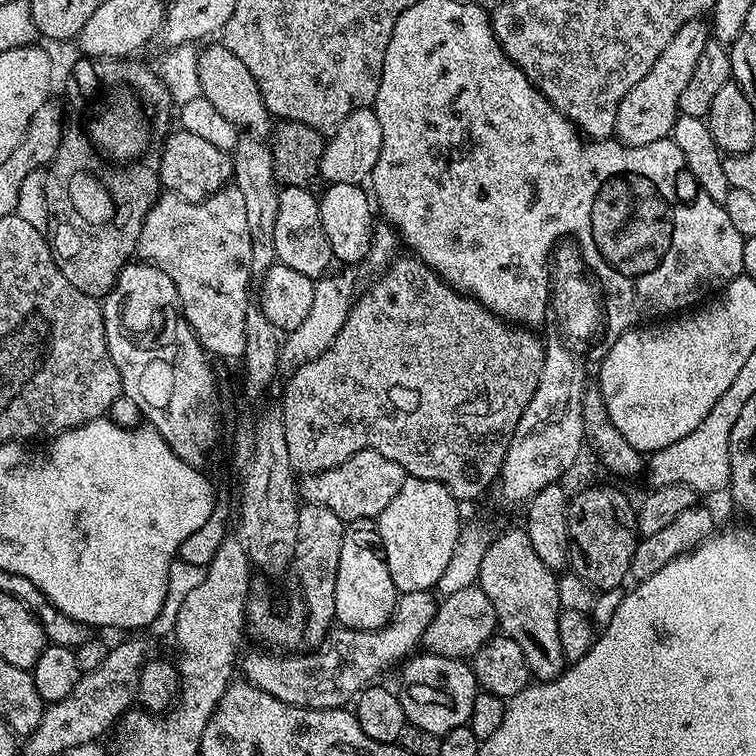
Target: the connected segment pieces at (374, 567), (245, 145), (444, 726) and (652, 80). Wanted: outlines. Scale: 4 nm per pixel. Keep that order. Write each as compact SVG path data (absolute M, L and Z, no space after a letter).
M375 519L354 520L345 527L342 538L342 554L338 558L338 582L334 586L334 610L336 620L343 627L362 630L378 630L390 618L396 605L398 593L394 586L394 578L390 578L390 570L384 561L383 551L380 549L380 534Z
M247 134L237 139L232 151L232 168L234 186L240 189L245 199L246 222L249 223L251 240L251 272L253 277L263 277L274 264L277 250L274 248L275 221L278 218L278 192L280 189L273 174L273 156L271 147L257 137Z
M421 651L407 657L402 667L398 695L407 723L430 730L430 734L438 737L467 725L470 710L474 710L478 685L476 675L465 661Z
M701 18L686 22L670 38L666 50L658 54L658 62L646 70L646 75L635 86L630 86L626 98L616 111L615 139L628 147L646 146L650 142L667 140L672 135L672 127L680 111L678 97L690 82L690 74L694 74L694 66L698 66L698 58L706 48L710 39L710 24L707 19Z

